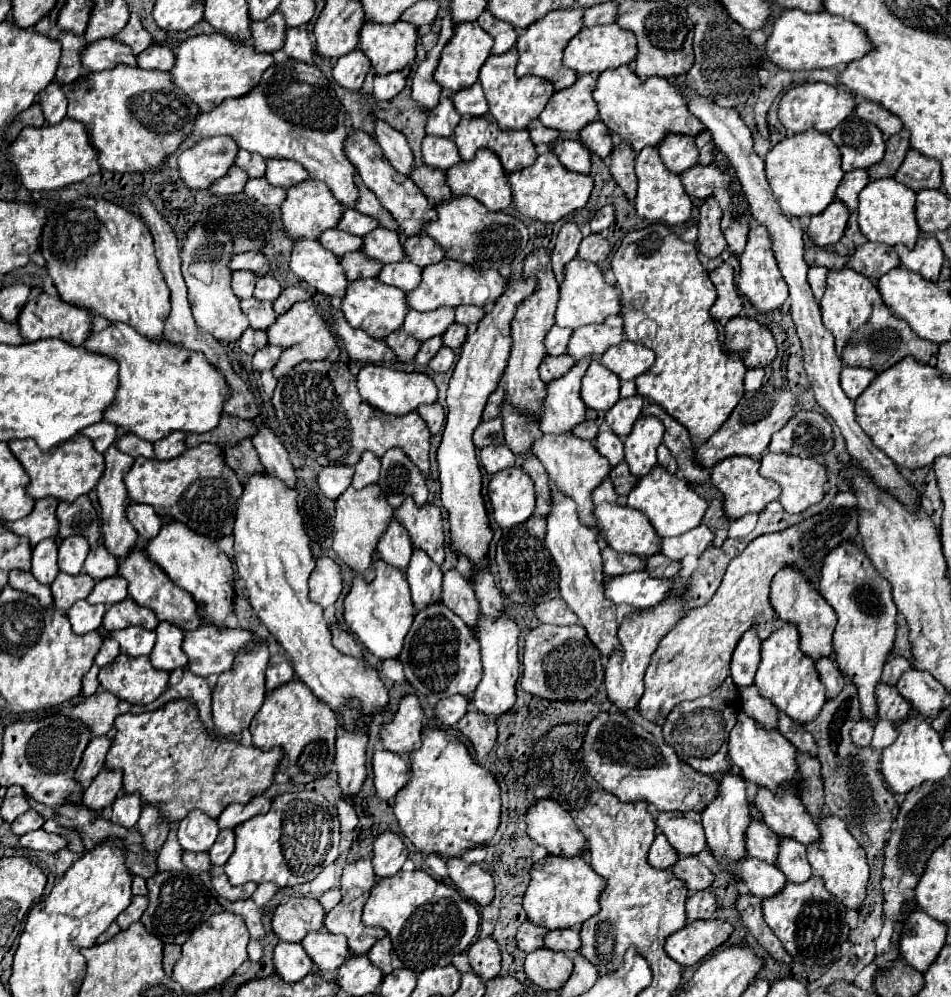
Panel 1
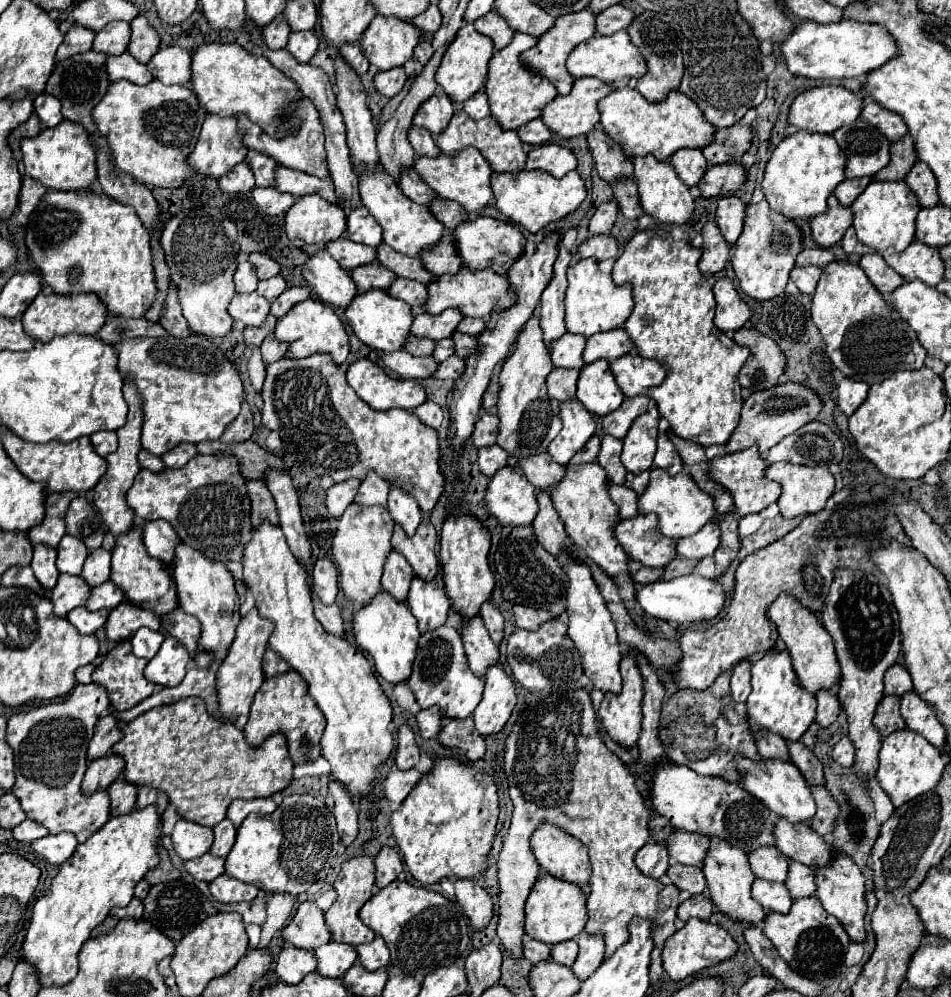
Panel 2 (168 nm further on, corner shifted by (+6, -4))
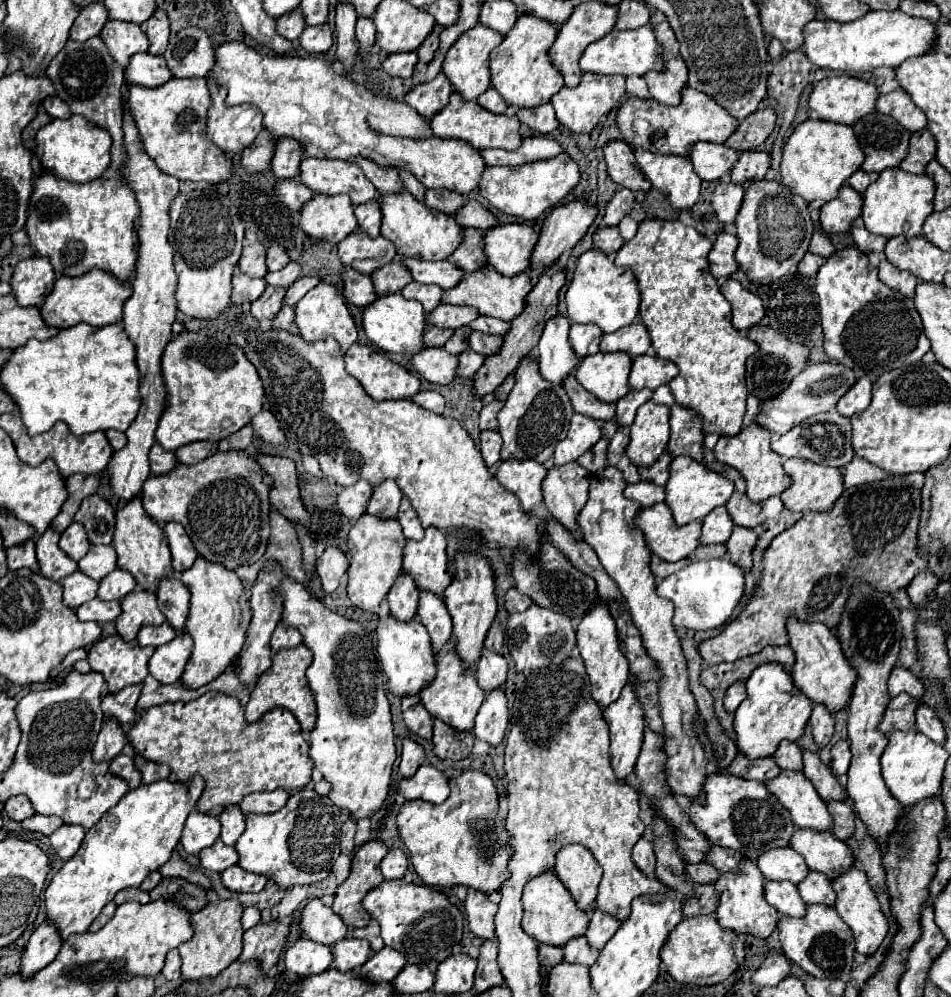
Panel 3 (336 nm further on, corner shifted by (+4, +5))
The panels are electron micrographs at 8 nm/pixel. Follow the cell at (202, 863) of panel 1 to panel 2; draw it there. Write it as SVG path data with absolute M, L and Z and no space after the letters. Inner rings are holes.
M205 853L203 857L187 861L185 869L189 871L191 877L211 883L215 877L225 873L225 859L223 857L213 857L211 853Z

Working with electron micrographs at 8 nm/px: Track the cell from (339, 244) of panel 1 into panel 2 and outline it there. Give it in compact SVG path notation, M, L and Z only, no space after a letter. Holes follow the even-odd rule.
M337 239L337 241L331 241L327 243L325 247L329 251L329 255L341 265L341 269L345 271L351 271L359 265L369 265L375 261L375 253L377 249L375 247L365 247L365 245L359 245L351 239Z

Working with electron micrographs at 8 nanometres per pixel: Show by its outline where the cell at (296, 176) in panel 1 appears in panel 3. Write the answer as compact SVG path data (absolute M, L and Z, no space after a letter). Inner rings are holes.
M305 156L301 160L299 180L317 194L349 194L355 206L375 198L373 184L369 184L355 162Z

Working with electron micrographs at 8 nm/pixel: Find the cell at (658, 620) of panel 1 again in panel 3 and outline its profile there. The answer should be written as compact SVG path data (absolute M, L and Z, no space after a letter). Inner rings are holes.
M629 682L619 700L609 704L603 710L603 718L609 724L611 732L611 764L621 780L625 780L635 766L635 760L643 742L645 716L641 712L641 702L633 690L633 682Z

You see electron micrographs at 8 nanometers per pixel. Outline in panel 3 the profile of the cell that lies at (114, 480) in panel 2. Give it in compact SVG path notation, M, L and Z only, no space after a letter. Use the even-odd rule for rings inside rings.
M123 116L123 132L125 132L125 146L129 152L127 166L125 166L125 180L129 188L135 192L137 202L141 206L141 228L139 228L139 260L137 260L137 276L131 282L133 294L123 306L123 328L131 342L135 344L137 352L137 368L139 368L139 394L141 394L141 408L133 424L127 428L127 444L125 448L113 452L111 462L107 466L109 472L109 486L111 492L121 500L129 502L141 494L141 486L151 474L149 470L149 448L153 446L155 428L159 416L165 408L165 386L161 380L161 352L165 344L171 340L171 324L175 322L177 314L177 274L173 268L173 248L167 240L169 232L169 208L173 198L179 194L179 180L163 174L155 162L143 152L141 140L137 136L137 128L129 116Z

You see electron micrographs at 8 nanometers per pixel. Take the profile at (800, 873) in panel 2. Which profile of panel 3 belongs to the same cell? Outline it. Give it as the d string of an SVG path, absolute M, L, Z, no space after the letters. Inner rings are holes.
M811 872L809 876L805 876L805 880L801 880L801 884L797 886L801 898L805 904L833 904L835 902L835 892L831 888L829 878L823 872Z

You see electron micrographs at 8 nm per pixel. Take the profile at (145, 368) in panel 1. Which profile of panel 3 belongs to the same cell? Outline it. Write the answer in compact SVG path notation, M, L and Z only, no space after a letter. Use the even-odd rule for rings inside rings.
M181 332L171 338L161 356L167 406L159 418L155 440L165 450L177 450L189 442L219 442L237 432L263 406L263 384L255 366L235 344L223 344L201 332Z

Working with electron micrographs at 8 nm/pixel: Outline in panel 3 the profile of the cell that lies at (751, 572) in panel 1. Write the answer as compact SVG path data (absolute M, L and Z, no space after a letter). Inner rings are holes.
M899 478L849 488L831 510L803 514L765 550L761 578L741 614L725 624L721 634L697 646L705 666L739 660L761 652L767 644L787 644L785 620L789 614L823 622L835 630L849 590L861 578L891 594L905 588L929 564L929 556L917 548L919 514L921 492Z

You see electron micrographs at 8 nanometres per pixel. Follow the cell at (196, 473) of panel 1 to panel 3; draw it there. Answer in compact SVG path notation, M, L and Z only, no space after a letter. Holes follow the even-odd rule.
M153 444L151 452L149 452L149 462L151 462L153 474L165 474L165 476L149 476L149 480L145 480L143 492L141 492L143 508L155 522L165 524L165 522L173 520L173 522L183 524L183 528L189 532L189 538L191 538L193 546L197 548L197 552L207 560L221 562L229 570L235 570L237 566L245 566L245 564L253 564L253 562L261 560L261 556L265 554L267 540L269 540L271 478L265 476L265 480L263 480L263 470L259 468L259 464L255 462L253 456L249 456L243 450L237 450L237 452L219 452L217 450L213 456L209 456L209 460L187 466L187 464L177 464L177 458L173 452L163 450L159 444Z

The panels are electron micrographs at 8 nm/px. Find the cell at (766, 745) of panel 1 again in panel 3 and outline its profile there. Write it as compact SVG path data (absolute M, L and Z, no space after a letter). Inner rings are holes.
M781 770L779 776L767 780L765 786L777 796L777 800L781 800L781 804L785 804L785 808L789 808L789 814L799 828L831 830L833 822L827 804L817 796L817 790L803 772Z

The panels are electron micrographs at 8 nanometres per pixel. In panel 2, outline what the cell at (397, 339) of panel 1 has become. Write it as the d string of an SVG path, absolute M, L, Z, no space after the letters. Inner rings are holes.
M409 337L407 339L407 345L403 347L407 353L415 355L415 357L421 357L421 355L431 355L435 351L435 341L433 339L425 339L425 337Z

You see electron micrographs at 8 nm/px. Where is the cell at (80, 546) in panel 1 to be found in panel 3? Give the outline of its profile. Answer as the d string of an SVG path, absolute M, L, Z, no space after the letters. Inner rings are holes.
M73 522L63 534L61 534L61 542L59 542L59 548L69 556L73 558L75 562L79 562L87 550L89 550L89 540L85 536L85 530L79 522Z

